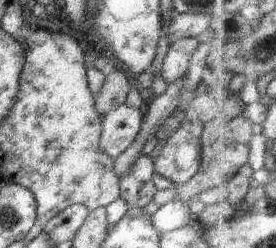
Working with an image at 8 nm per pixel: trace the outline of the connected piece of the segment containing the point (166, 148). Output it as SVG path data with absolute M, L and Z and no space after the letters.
M185 119L180 128L165 144L159 145L157 152L153 155L156 173L171 180L174 186L180 186L188 182L190 178L195 178L201 168L201 135L205 128L206 126L200 121L189 121Z

